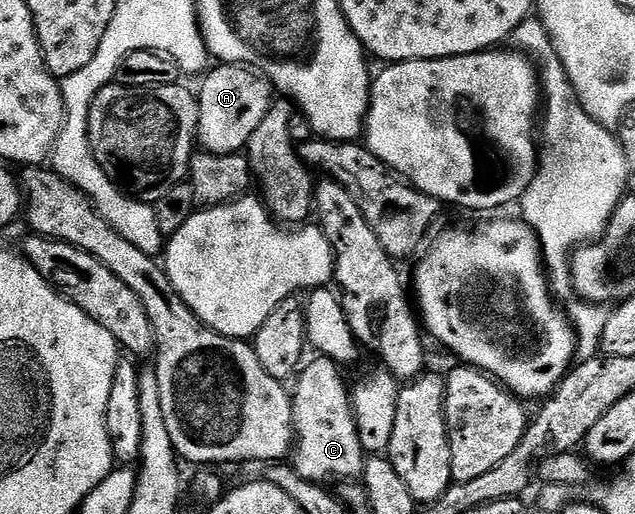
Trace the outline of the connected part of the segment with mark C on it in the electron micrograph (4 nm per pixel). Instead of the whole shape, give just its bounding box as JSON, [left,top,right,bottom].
[292,358,364,482]

